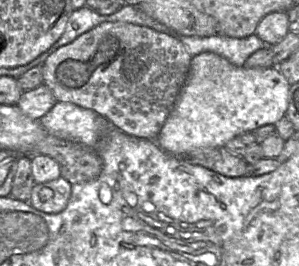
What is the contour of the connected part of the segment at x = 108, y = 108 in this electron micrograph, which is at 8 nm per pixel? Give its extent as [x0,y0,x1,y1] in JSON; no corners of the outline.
[42,22,191,139]

